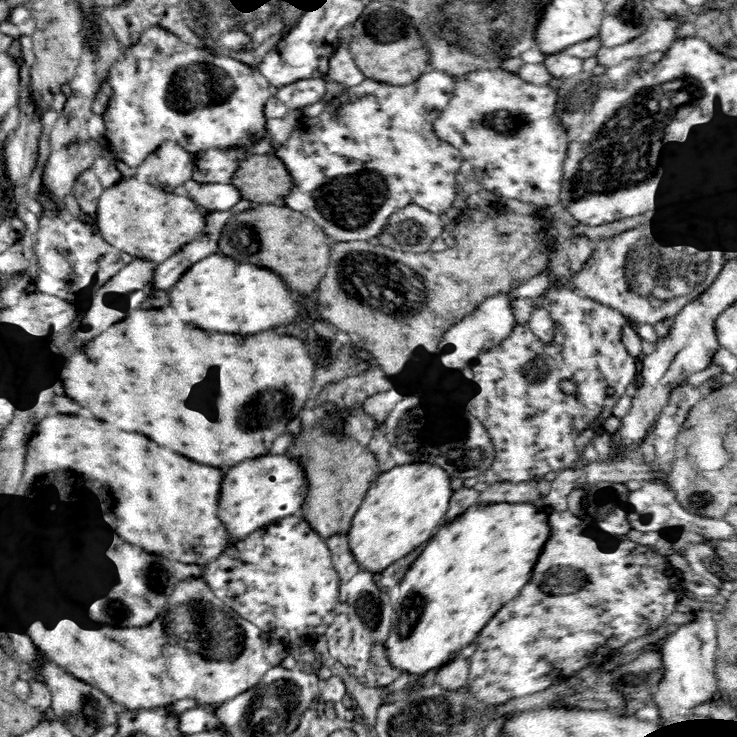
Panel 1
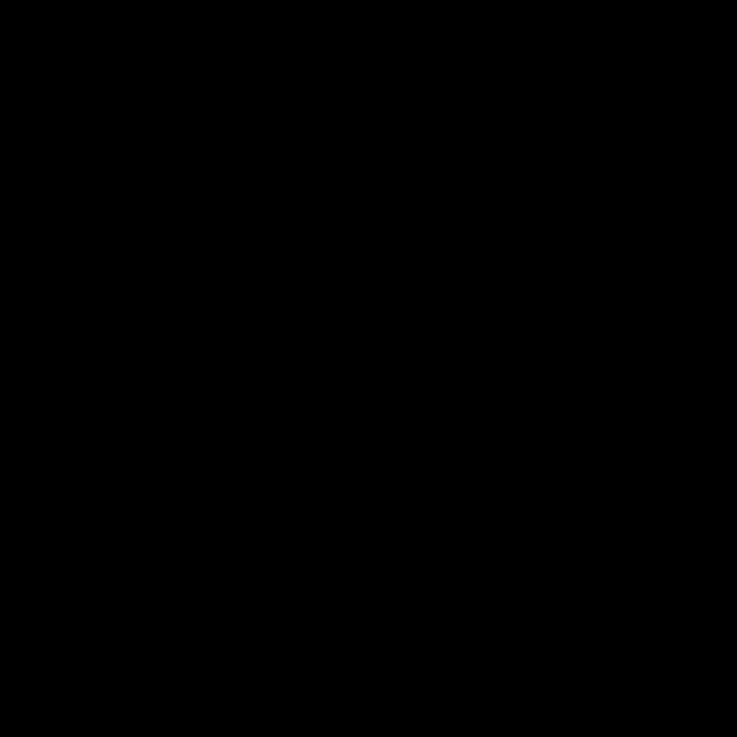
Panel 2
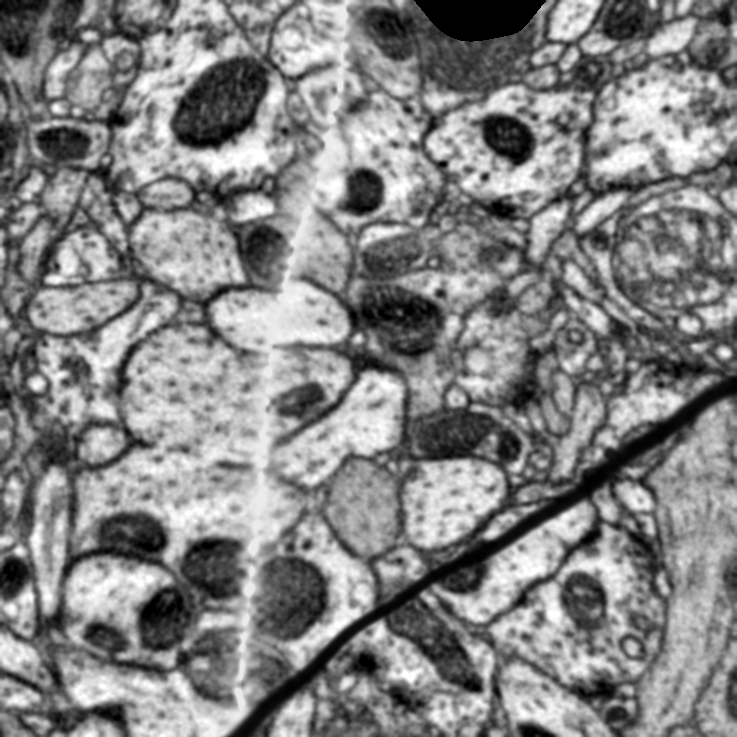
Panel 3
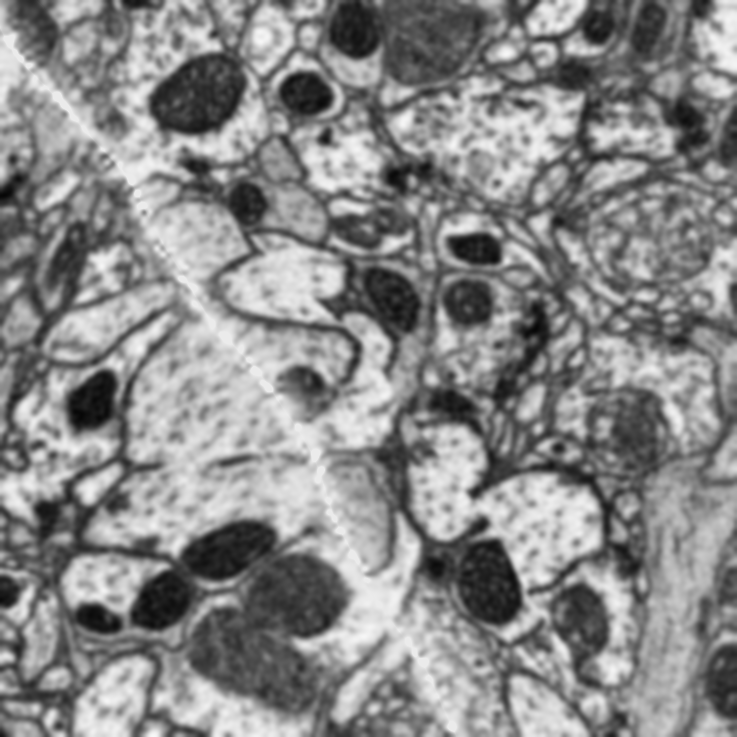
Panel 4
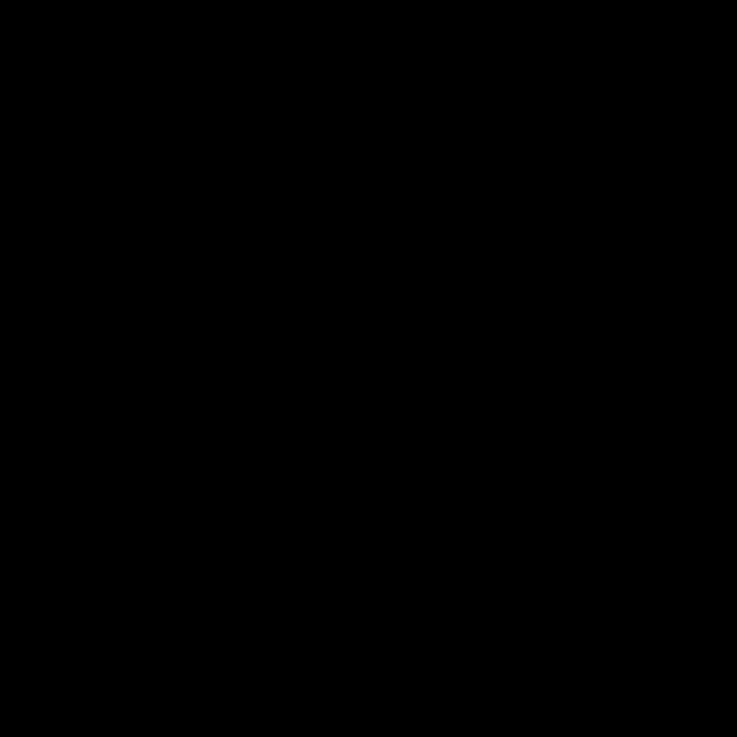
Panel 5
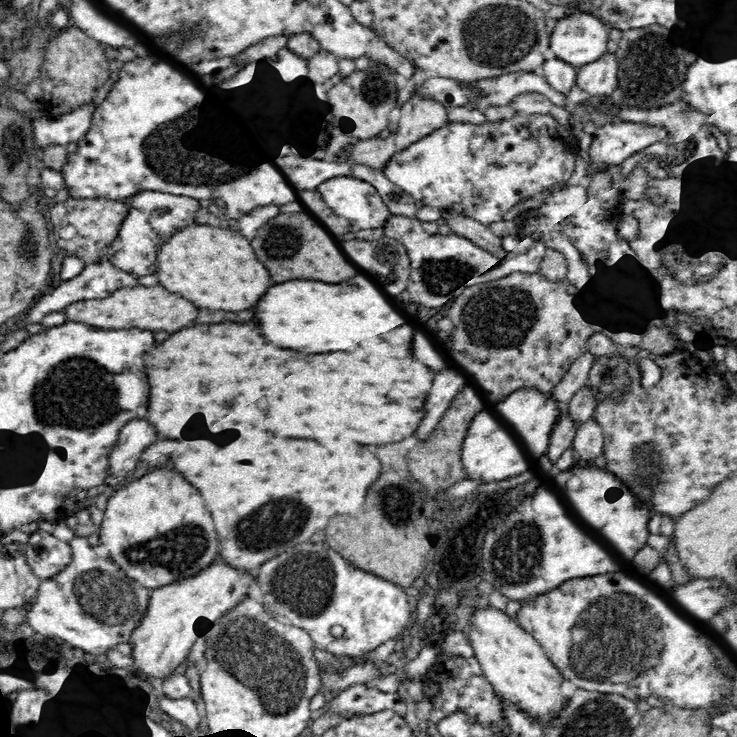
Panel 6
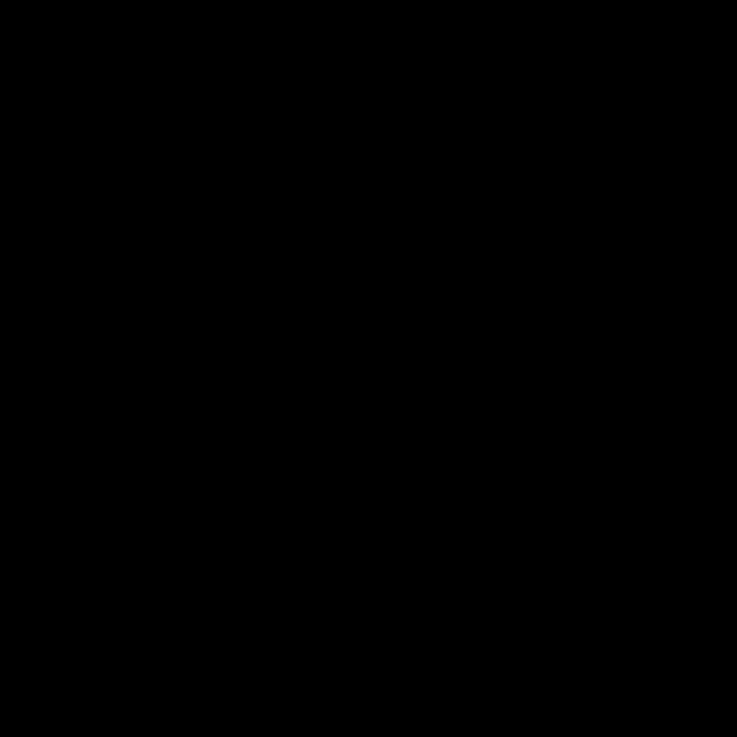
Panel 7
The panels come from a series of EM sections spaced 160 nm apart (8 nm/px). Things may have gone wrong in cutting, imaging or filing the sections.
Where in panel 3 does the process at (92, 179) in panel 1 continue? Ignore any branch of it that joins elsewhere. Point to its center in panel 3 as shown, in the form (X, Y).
(98, 203)

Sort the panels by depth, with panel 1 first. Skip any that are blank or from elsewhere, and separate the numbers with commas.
1, 3, 4, 6

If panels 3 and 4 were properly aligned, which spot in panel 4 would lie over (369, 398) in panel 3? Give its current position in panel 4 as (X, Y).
(354, 383)

